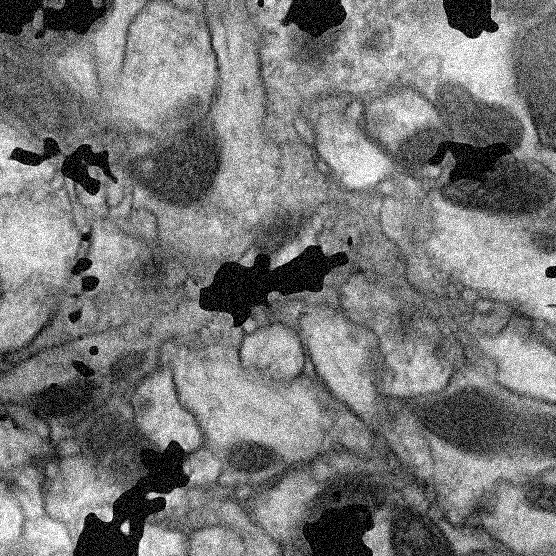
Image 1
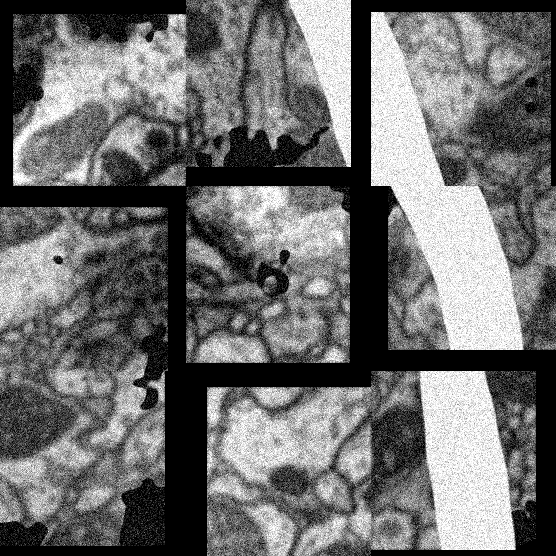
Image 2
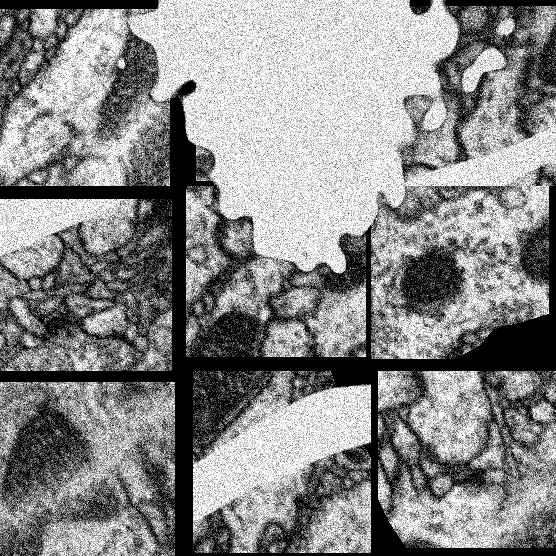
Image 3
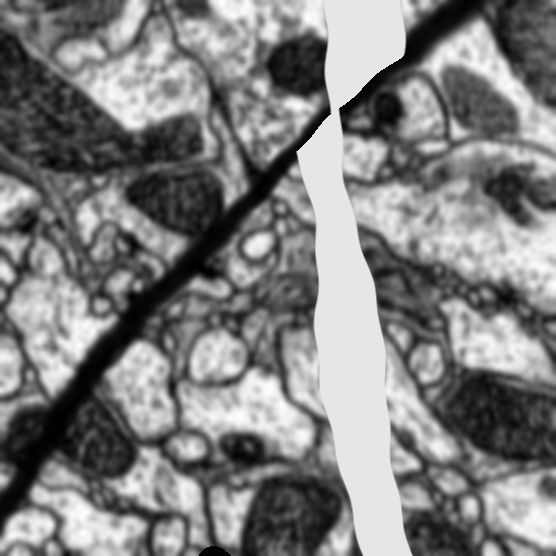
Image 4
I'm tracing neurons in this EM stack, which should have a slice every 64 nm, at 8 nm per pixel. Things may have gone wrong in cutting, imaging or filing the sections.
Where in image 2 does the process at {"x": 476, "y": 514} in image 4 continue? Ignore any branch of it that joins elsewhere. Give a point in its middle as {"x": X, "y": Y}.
{"x": 23, "y": 433}

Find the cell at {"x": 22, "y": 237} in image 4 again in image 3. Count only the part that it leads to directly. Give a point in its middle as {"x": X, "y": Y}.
{"x": 441, "y": 483}

